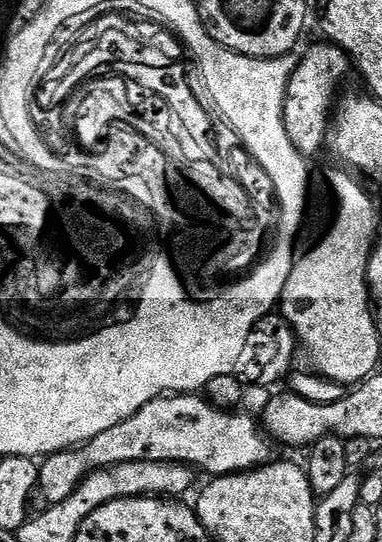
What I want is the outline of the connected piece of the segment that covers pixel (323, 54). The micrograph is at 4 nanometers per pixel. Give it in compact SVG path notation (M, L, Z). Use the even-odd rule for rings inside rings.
M322 44L313 46L307 54L299 57L299 66L293 71L287 84L283 108L285 131L289 131L293 147L297 147L297 151L308 159L314 158L314 153L319 153L322 149L324 152L329 141L333 110L340 96L339 88L342 87L343 80L353 73L351 58L338 45Z

